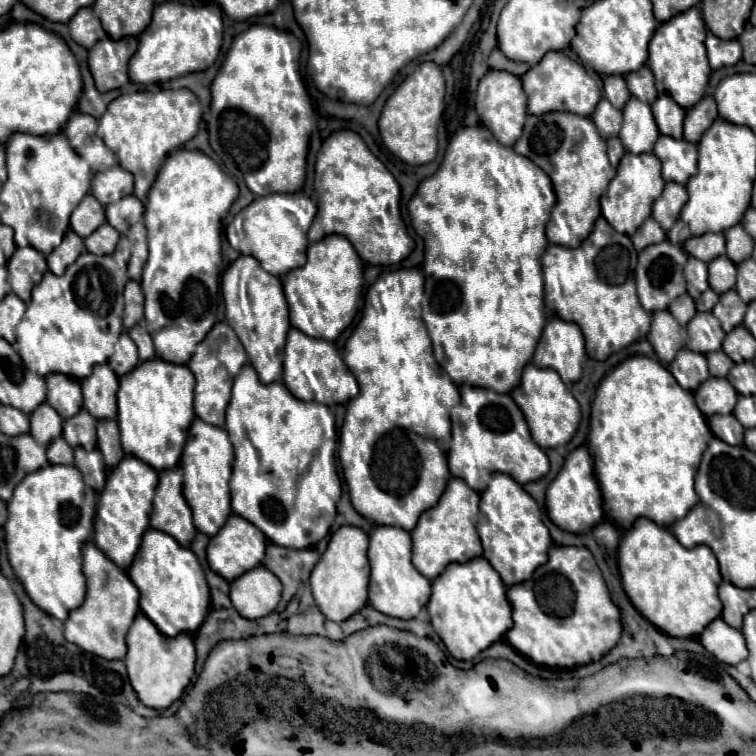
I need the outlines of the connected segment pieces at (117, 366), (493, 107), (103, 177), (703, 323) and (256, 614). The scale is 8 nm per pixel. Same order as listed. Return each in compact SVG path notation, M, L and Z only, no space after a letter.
M122 331L118 343L114 345L114 353L112 353L112 357L108 359L108 365L112 367L112 371L116 371L118 377L122 377L122 375L126 375L128 371L132 371L138 363L140 363L140 359L138 359L136 345L132 343L130 335L128 335L126 331Z
M488 71L484 75L484 79L480 79L480 83L478 83L476 113L482 121L482 125L488 127L502 145L512 147L516 143L516 139L520 137L524 119L526 119L526 93L522 91L520 77L516 77L508 71Z
M120 165L110 167L108 171L100 171L92 179L92 195L100 199L102 205L110 205L134 193L132 173L124 171Z
M696 313L688 327L688 339L686 347L696 353L710 353L718 351L724 341L724 329L720 327L720 321L712 313Z
M264 565L246 571L230 583L232 605L246 619L260 619L272 613L280 601L280 591L280 579Z

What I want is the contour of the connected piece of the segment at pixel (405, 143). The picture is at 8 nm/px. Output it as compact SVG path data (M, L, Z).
M430 61L420 63L418 69L396 87L382 109L382 115L378 119L382 143L408 165L430 163L436 157L438 149L436 131L444 111L444 97L445 81L440 67Z

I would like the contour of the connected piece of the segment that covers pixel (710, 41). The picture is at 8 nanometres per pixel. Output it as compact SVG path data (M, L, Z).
M710 31L706 37L706 49L708 49L708 61L710 61L712 69L734 65L742 57L742 47L740 47L738 39L724 41L716 35L712 35Z

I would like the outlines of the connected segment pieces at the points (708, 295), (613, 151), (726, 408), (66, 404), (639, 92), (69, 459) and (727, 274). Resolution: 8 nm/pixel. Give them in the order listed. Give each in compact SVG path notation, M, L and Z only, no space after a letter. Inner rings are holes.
M708 289L708 291L704 291L704 295L700 295L696 299L696 309L698 311L712 311L712 307L716 303L718 303L718 295L712 289Z
M618 137L608 139L608 157L610 157L612 167L618 165L618 161L622 159L622 155L624 155L624 145L620 143L620 139Z
M710 377L694 391L694 397L696 397L698 409L706 417L710 417L710 415L716 415L716 413L722 413L722 415L732 413L736 399L738 399L738 393L728 383L728 379Z
M52 373L46 377L46 385L48 385L46 401L58 411L60 417L68 419L80 411L82 395L78 379L72 379L64 373Z
M646 65L640 67L638 71L632 71L632 73L624 75L624 79L626 79L626 83L628 83L630 93L632 93L636 99L640 99L640 101L644 101L644 103L654 103L654 99L656 99L654 75L652 75L652 71L650 71Z
M64 437L54 439L54 441L48 445L46 455L48 455L48 461L50 461L50 463L62 463L62 465L74 463L74 449L64 441Z
M724 255L716 257L714 261L708 263L708 283L718 295L734 289L734 285L736 285L736 265Z

